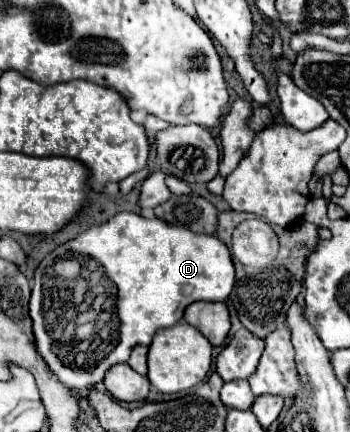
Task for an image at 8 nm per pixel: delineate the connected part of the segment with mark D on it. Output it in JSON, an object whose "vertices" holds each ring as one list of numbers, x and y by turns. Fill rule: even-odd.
{"vertices":[[118,213,108,223,56,247,42,259,34,275,30,317,36,351,56,379,74,393,102,383,104,373,116,363,126,363,136,345,150,345,156,331,176,325,190,303,226,301,234,287,230,251,218,237,194,235,184,227,144,219,136,213]]}

